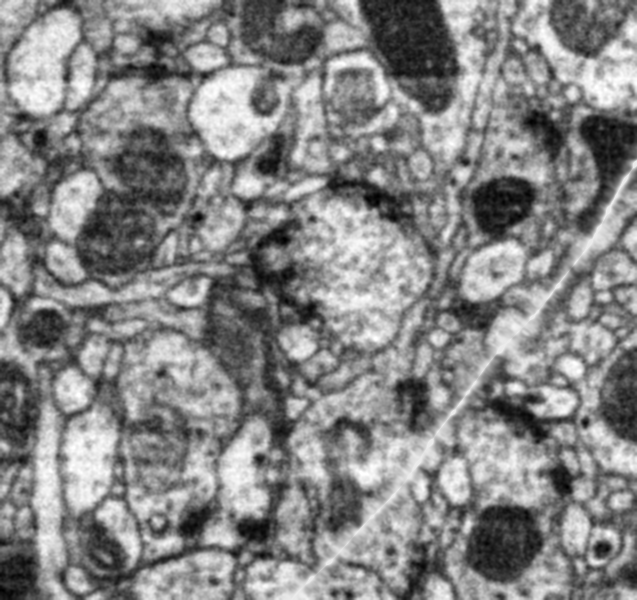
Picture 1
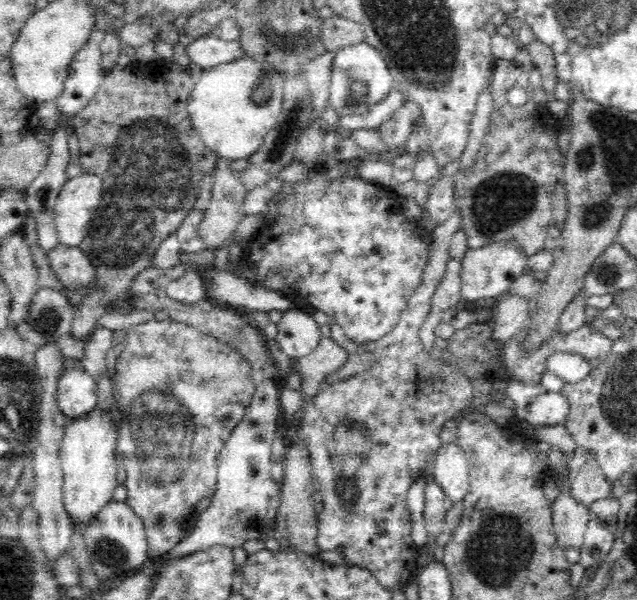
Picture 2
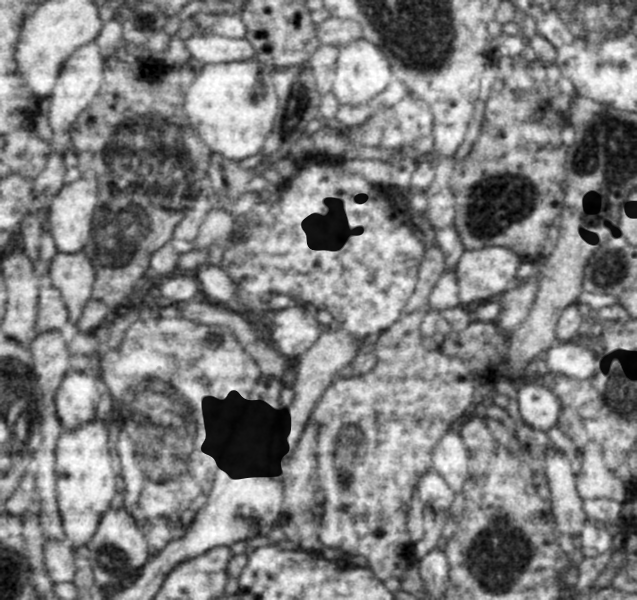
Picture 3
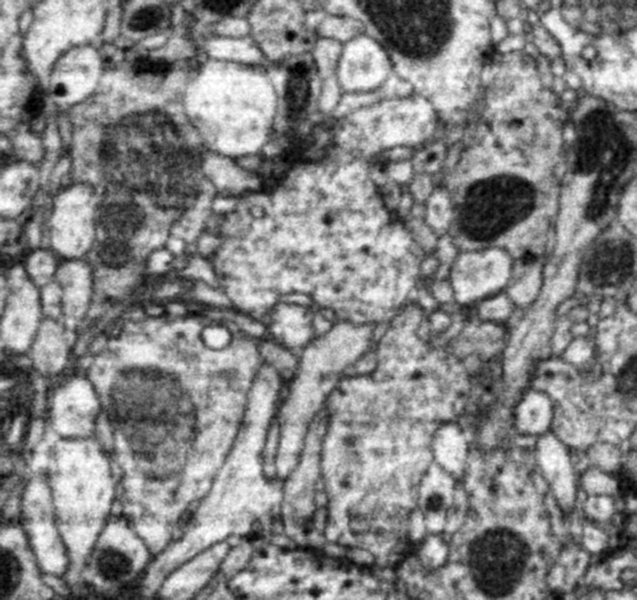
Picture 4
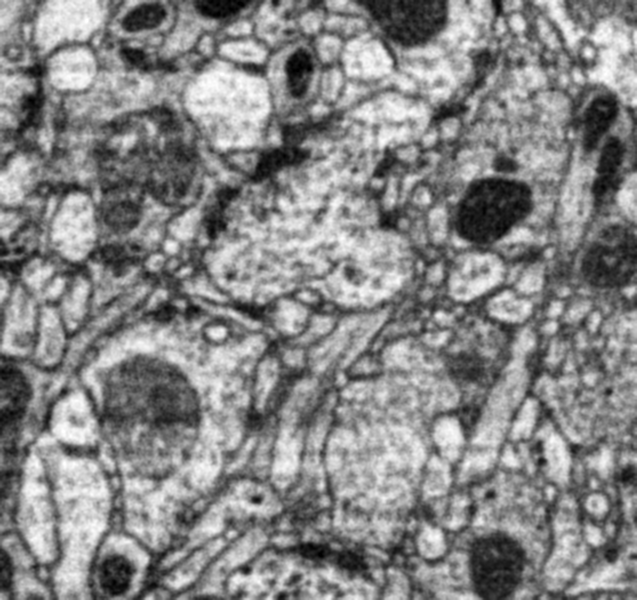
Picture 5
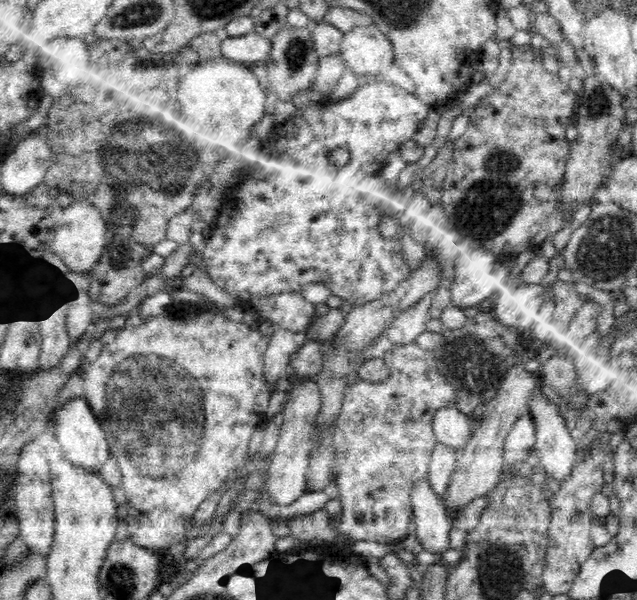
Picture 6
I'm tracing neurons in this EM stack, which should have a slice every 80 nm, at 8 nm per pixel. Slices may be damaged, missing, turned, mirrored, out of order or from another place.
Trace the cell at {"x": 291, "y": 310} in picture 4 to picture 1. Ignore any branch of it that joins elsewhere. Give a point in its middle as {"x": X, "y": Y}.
{"x": 300, "y": 343}

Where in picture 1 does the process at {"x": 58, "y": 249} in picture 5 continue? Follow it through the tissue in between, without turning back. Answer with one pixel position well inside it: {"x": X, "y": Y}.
{"x": 74, "y": 199}

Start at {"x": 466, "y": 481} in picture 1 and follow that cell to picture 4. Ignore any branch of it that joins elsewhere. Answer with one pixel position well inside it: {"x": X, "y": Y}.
{"x": 450, "y": 450}

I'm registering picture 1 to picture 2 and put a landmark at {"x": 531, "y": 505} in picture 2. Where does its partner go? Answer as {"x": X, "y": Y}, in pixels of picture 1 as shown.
{"x": 534, "y": 501}

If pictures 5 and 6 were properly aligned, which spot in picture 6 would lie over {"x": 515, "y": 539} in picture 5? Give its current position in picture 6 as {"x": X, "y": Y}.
{"x": 519, "y": 541}

